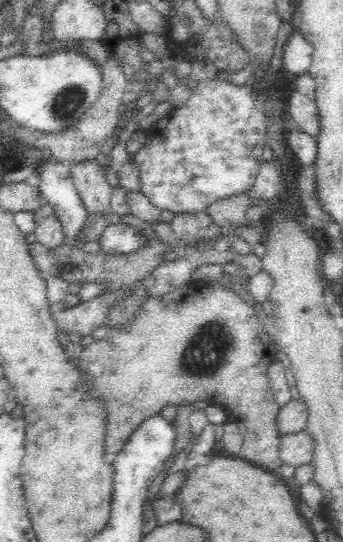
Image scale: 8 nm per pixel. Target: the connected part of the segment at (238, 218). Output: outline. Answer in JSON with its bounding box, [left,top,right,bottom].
[205,190,253,228]

